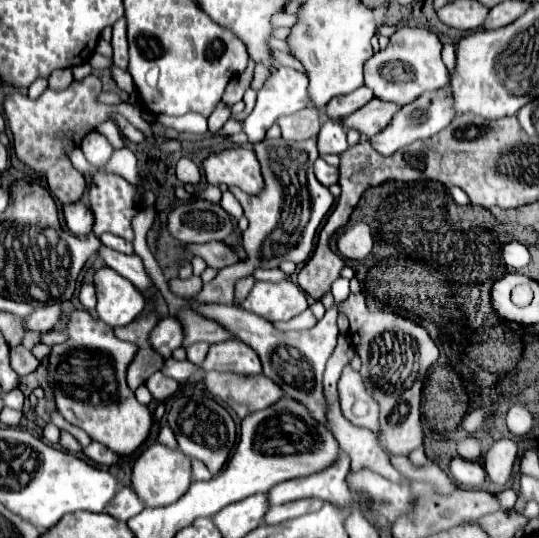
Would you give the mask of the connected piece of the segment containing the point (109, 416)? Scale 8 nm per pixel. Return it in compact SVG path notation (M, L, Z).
M72 310L64 318L68 340L54 344L46 360L46 382L52 388L56 410L92 440L116 454L132 454L150 434L152 416L128 388L126 370L136 356L136 344L118 340L110 326L92 318L88 310Z

